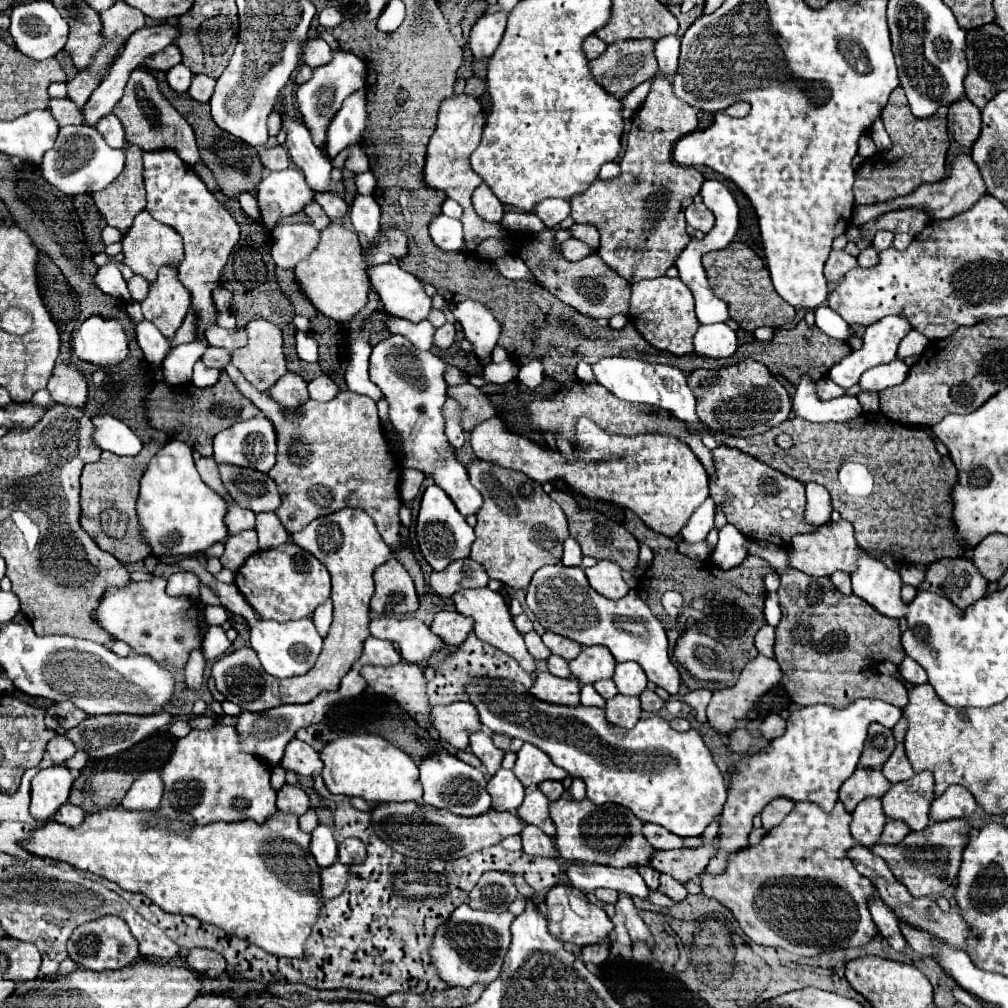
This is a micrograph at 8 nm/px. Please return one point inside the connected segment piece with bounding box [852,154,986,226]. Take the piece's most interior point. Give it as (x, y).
(964, 186)

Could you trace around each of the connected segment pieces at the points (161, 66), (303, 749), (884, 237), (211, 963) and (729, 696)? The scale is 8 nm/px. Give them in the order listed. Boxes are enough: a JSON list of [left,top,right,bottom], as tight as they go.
[[144,44,182,72],[280,738,322,776],[872,230,894,250],[186,948,226,978],[706,654,782,734]]

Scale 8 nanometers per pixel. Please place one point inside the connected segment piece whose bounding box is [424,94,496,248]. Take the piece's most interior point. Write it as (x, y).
(460, 121)

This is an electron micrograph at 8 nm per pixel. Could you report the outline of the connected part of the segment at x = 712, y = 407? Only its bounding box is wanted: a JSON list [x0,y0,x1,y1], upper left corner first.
[688,358,790,438]

